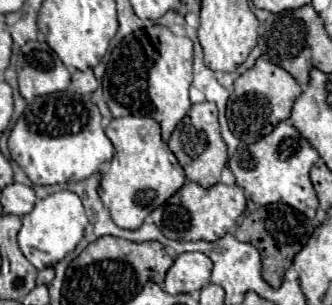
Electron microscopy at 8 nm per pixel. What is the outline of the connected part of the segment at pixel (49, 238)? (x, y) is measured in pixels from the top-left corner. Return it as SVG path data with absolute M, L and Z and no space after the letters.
M60 190L56 194L38 200L32 212L22 216L22 228L18 232L18 244L24 256L38 268L44 270L48 266L58 264L66 254L70 254L84 236L84 228L88 226L86 210L80 198L70 190Z

